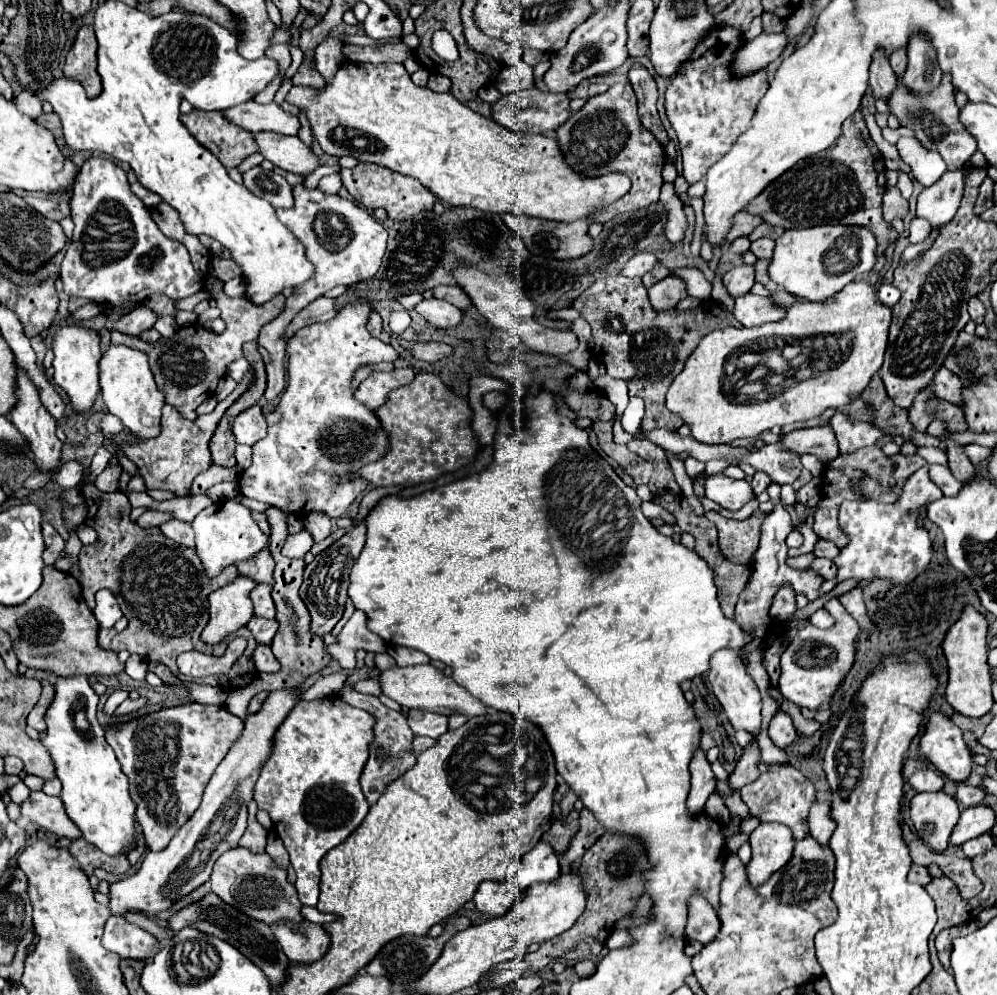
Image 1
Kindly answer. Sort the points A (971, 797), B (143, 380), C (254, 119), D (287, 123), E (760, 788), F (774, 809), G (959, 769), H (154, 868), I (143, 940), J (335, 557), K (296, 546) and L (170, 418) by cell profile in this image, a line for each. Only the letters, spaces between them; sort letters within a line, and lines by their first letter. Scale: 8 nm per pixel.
A
B
C D
E F
G
H
I
J
K
L

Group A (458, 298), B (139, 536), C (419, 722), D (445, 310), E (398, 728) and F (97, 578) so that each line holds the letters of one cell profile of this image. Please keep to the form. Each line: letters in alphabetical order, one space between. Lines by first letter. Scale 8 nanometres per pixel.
A
B F
C
D
E

